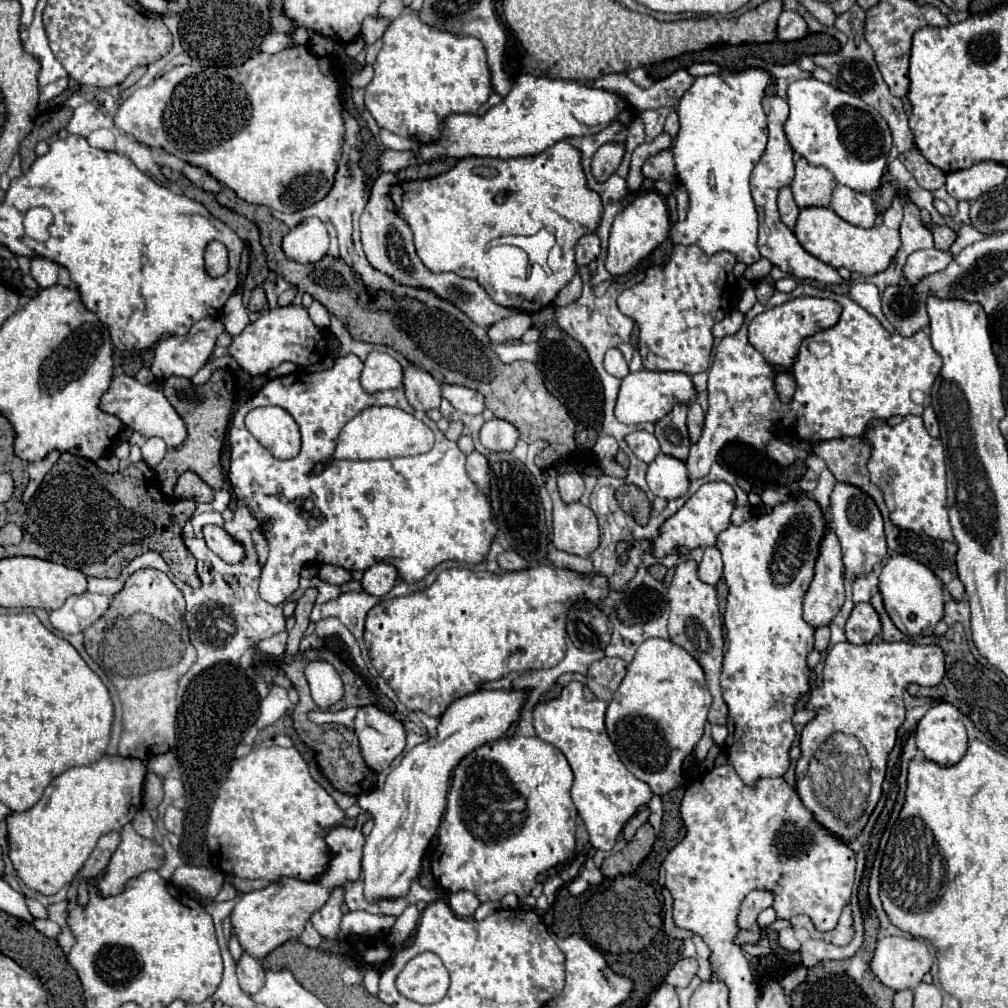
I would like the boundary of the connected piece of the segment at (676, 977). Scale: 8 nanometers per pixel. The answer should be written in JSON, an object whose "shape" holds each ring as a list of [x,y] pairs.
{"shape":[[[684,958],[674,964],[674,968],[666,976],[666,982],[672,986],[688,986],[690,980],[696,976],[696,972],[698,972],[698,962],[694,958]]]}

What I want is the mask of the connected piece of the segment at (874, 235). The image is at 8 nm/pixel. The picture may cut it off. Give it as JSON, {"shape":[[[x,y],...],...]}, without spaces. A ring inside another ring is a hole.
{"shape":[[[898,196],[892,206],[882,214],[882,224],[872,228],[858,228],[854,224],[848,224],[842,220],[832,208],[804,208],[800,210],[798,224],[794,228],[794,234],[798,242],[818,260],[830,264],[832,268],[848,268],[850,272],[860,272],[864,276],[878,274],[880,270],[888,268],[888,262],[896,256],[896,250],[900,248],[900,222],[902,222],[902,210],[904,210],[904,198]]]}

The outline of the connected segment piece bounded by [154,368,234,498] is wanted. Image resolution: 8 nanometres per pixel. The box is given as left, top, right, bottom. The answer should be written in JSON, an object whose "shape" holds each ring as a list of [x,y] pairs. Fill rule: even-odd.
{"shape":[[[218,368],[210,376],[210,380],[204,386],[200,386],[200,388],[188,388],[186,384],[190,384],[186,378],[174,378],[174,376],[164,380],[164,386],[158,384],[158,388],[164,390],[164,396],[170,400],[170,404],[178,410],[178,414],[184,418],[184,422],[188,426],[188,438],[184,440],[184,444],[174,448],[174,450],[168,450],[164,460],[154,468],[158,480],[162,482],[162,492],[168,498],[174,492],[176,480],[186,470],[196,472],[214,490],[220,490],[222,484],[224,484],[224,474],[222,474],[222,466],[220,466],[220,450],[222,450],[224,434],[226,434],[228,422],[230,422],[232,404],[234,404],[232,402],[232,398],[234,398],[234,378],[232,378],[232,372],[226,370],[226,368]],[[180,392],[186,392],[188,398],[180,398]],[[196,396],[202,396],[202,400],[196,400]]]}

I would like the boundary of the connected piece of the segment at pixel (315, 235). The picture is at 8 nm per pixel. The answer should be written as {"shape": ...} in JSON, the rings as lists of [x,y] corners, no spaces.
{"shape":[[[306,218],[282,242],[284,254],[300,264],[314,264],[328,252],[328,232],[318,218]]]}

